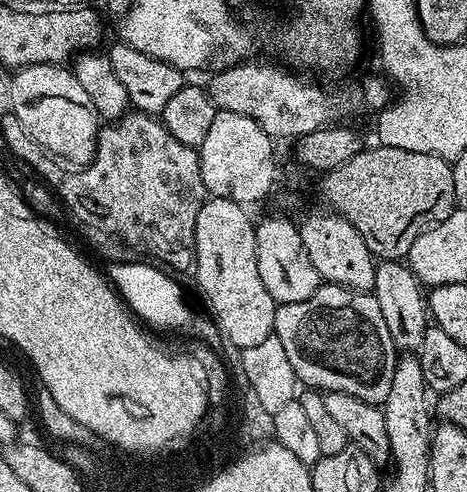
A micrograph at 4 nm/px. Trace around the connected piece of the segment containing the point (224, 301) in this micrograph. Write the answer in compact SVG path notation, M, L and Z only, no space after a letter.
M210 197L199 208L197 221L197 286L205 297L216 333L237 346L238 351L271 337L278 307L259 277L259 264L255 260L257 231L254 219L249 219L245 210L248 209L242 203Z

